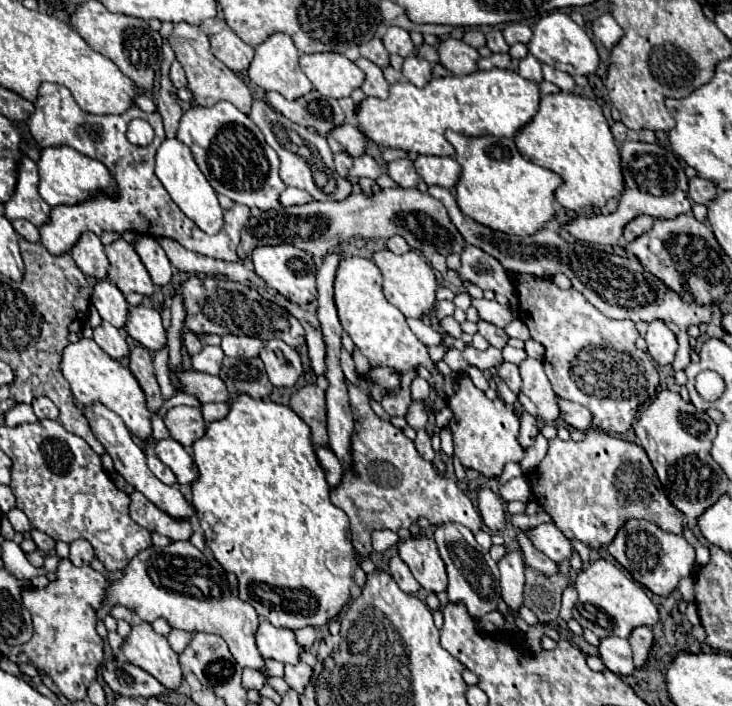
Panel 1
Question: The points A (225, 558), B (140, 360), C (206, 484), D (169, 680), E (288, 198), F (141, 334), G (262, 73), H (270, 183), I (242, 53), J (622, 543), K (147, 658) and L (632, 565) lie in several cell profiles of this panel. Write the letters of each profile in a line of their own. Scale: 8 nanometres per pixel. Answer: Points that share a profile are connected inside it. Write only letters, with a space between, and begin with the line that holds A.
A C
B
D K
E
F
G
H
I
J L

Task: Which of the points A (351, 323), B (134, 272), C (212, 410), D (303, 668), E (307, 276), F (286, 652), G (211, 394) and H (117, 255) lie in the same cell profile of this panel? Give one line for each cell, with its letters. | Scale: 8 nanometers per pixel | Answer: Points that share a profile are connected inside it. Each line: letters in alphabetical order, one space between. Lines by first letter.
A
B H
C
D
E
F
G

